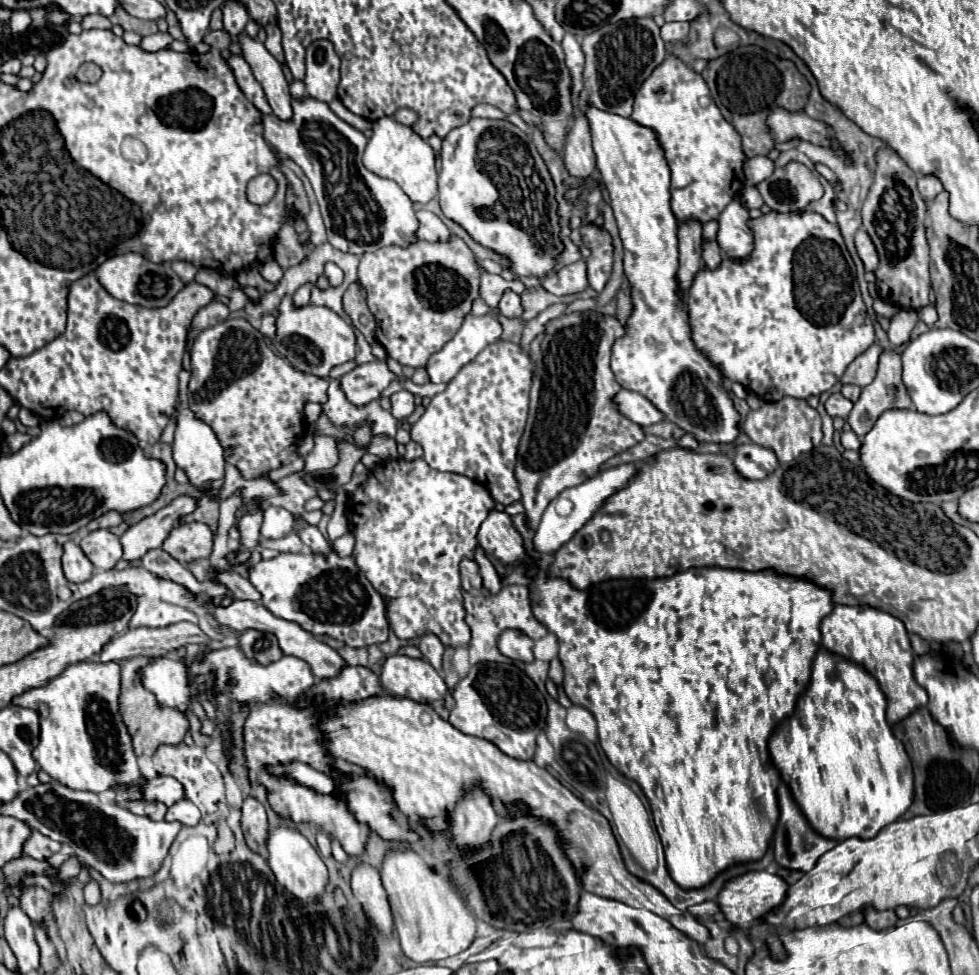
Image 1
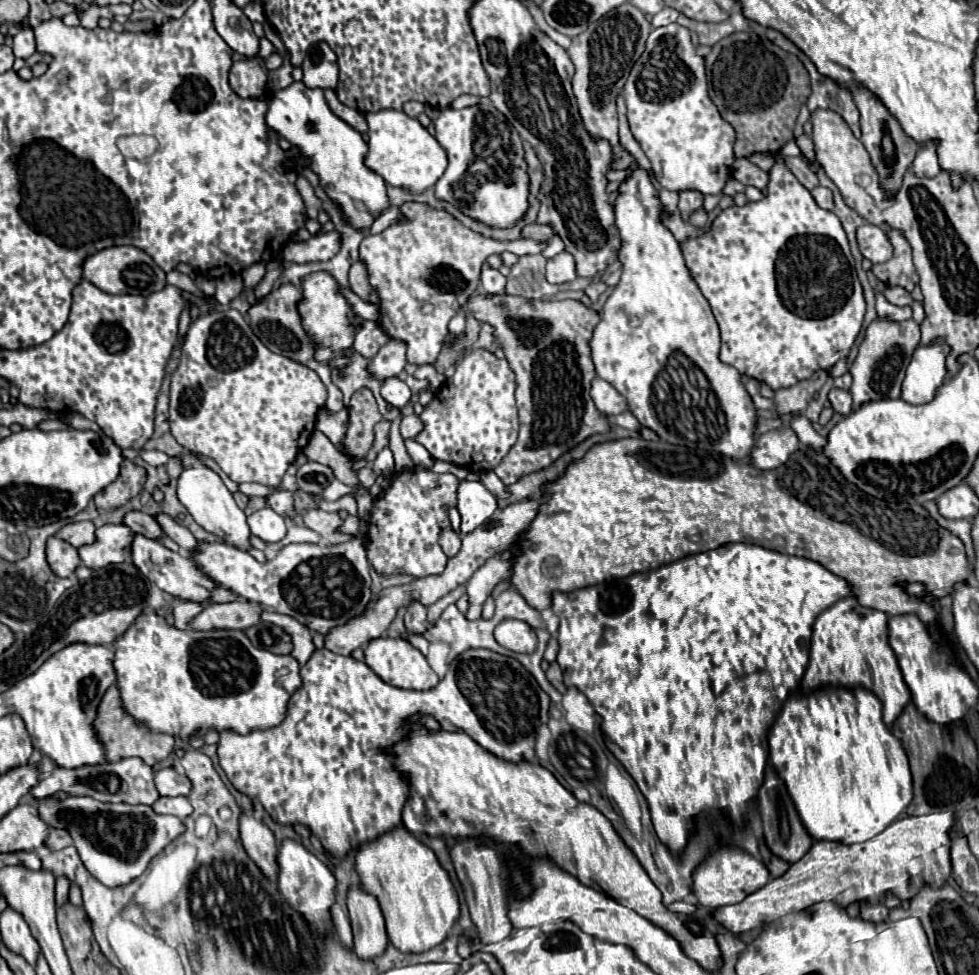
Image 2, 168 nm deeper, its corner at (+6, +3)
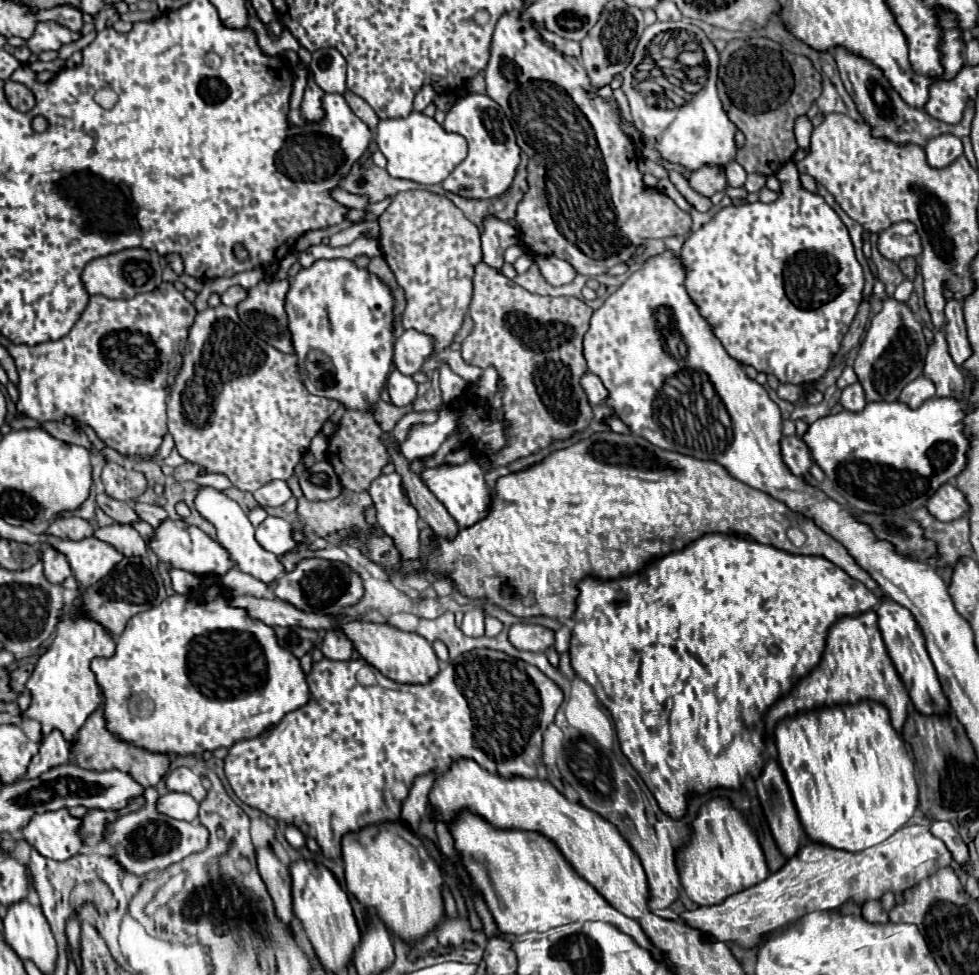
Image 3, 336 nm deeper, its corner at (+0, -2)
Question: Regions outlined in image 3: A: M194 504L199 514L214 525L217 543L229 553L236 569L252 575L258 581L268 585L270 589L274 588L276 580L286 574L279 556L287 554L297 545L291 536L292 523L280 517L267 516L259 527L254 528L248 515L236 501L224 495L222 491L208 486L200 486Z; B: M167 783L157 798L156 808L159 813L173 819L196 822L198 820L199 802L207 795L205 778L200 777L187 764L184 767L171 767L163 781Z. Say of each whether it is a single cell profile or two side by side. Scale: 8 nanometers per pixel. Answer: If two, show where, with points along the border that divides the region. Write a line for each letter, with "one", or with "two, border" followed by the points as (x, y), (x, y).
A: two, border (256, 528), (254, 531), (256, 540), (266, 550), (278, 556)
B: two, border (165, 791), (187, 792), (198, 802)

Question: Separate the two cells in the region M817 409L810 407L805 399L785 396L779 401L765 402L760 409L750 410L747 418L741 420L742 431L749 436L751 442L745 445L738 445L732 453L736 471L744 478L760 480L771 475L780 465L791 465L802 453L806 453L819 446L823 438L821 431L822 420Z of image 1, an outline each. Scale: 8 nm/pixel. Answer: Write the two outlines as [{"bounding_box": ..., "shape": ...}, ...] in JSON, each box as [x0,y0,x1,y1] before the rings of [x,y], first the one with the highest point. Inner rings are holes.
[{"bounding_box":[741,396,822,465],"shape":[[[785,396],[779,401],[765,402],[756,411],[750,410],[747,418],[741,420],[741,429],[751,442],[772,449],[780,465],[791,465],[802,453],[822,444],[822,420],[819,415],[817,409],[810,407],[805,399]]]},{"bounding_box":[732,442,780,479],"shape":[[[753,442],[738,445],[732,453],[732,458],[736,471],[747,479],[765,479],[780,466],[777,454],[772,449]]]}]

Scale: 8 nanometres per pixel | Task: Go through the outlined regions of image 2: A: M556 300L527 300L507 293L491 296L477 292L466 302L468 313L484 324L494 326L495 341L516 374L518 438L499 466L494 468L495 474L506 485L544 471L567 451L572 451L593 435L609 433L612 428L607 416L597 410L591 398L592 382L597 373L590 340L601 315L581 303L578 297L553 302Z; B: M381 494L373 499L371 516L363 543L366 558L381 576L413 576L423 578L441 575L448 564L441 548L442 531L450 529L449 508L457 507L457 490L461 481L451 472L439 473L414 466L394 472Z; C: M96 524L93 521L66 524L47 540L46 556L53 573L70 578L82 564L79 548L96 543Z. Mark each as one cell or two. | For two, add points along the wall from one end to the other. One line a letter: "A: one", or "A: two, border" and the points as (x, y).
A: one
B: one
C: two, border (56, 535), (67, 542), (77, 549)

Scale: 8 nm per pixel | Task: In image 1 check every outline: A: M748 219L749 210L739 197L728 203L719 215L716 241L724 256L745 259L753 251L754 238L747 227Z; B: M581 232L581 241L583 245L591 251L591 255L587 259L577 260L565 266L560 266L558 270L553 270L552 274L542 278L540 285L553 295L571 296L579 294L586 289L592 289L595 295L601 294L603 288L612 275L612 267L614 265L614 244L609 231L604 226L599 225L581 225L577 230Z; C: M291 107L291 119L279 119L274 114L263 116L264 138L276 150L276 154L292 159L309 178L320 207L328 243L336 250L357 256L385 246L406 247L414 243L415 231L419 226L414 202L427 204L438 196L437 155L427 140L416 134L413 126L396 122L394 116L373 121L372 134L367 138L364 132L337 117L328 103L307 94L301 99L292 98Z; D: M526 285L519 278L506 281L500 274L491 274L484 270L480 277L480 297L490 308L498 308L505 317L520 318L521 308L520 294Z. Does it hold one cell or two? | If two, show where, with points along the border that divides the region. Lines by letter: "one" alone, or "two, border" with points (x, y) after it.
A: one
B: two, border (585, 260), (586, 279), (589, 288)
C: two, border (368, 138), (361, 157), (362, 164), (372, 172), (385, 178), (390, 178), (413, 202)
D: two, border (519, 294), (511, 289), (507, 289), (500, 296), (497, 303), (498, 307)

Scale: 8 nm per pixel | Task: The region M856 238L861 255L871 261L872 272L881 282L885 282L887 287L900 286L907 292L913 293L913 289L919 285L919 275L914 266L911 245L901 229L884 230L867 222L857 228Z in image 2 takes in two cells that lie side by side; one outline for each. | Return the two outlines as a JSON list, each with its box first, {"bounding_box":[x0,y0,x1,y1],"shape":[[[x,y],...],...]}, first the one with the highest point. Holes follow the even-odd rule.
[{"bounding_box":[856,222,893,265],"shape":[[[867,222],[857,228],[856,238],[861,255],[873,265],[885,263],[893,255],[893,247],[890,247],[882,227]]]},{"bounding_box":[872,229,919,293],"shape":[[[886,229],[886,239],[893,247],[893,255],[885,263],[872,266],[873,274],[885,282],[887,287],[900,286],[909,293],[919,285],[919,275],[913,262],[913,253],[909,241],[901,229]]]}]

